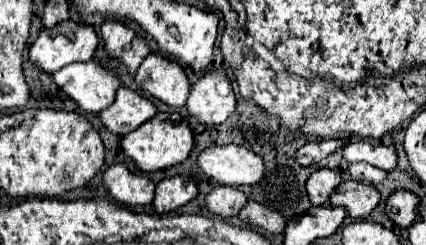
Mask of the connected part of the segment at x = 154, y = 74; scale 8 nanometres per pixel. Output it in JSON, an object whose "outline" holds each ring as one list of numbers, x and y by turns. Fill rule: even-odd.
{"outline":[[157,53,145,57,135,73,135,83,169,107,183,107,189,95,189,81,183,67]]}

